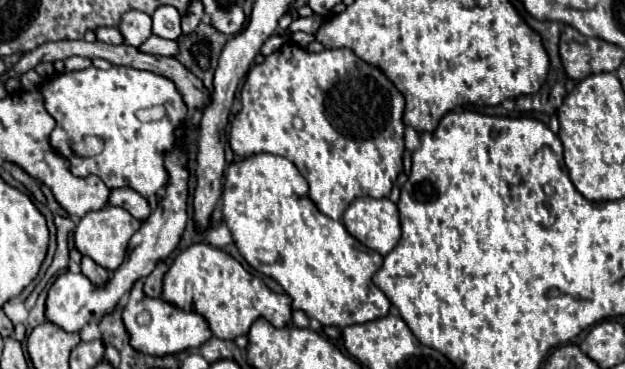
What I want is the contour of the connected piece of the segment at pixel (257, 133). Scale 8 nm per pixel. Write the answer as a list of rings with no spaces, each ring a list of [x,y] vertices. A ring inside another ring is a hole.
[[[286,41],[264,63],[254,65],[244,81],[242,111],[234,117],[230,129],[230,147],[238,159],[256,153],[280,153],[292,161],[308,181],[307,196],[320,213],[340,221],[348,203],[356,197],[388,197],[394,181],[402,173],[404,155],[404,95],[376,65],[360,59],[352,49],[324,49],[312,53],[294,41]]]

